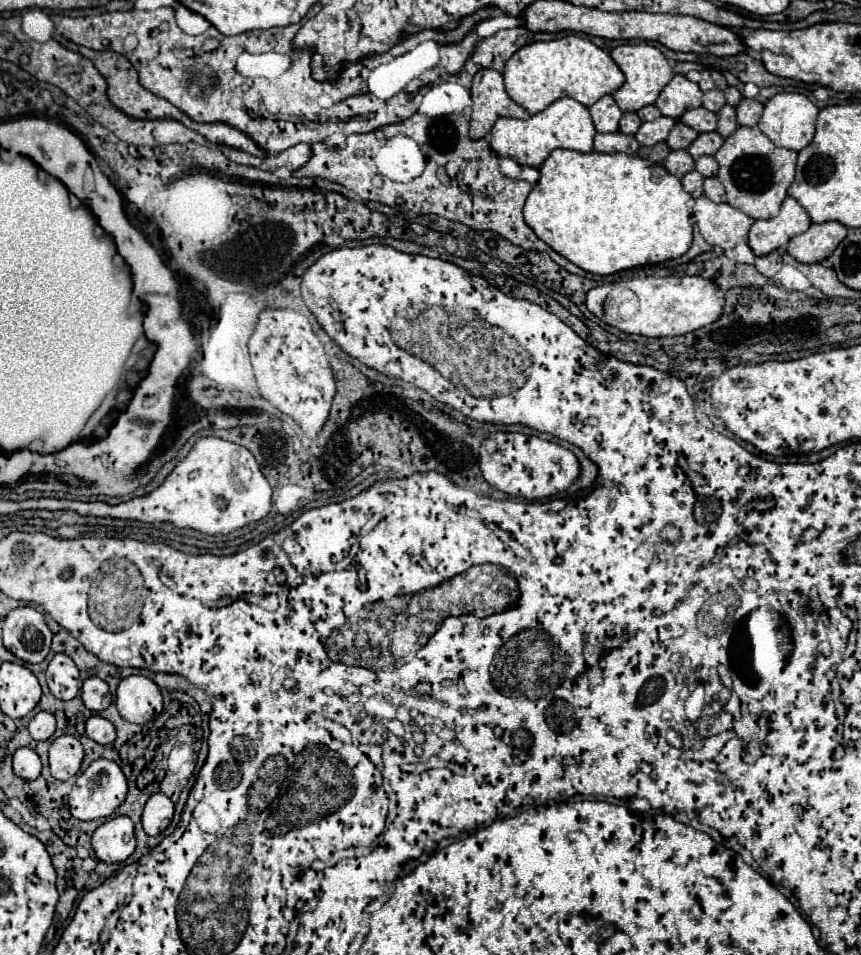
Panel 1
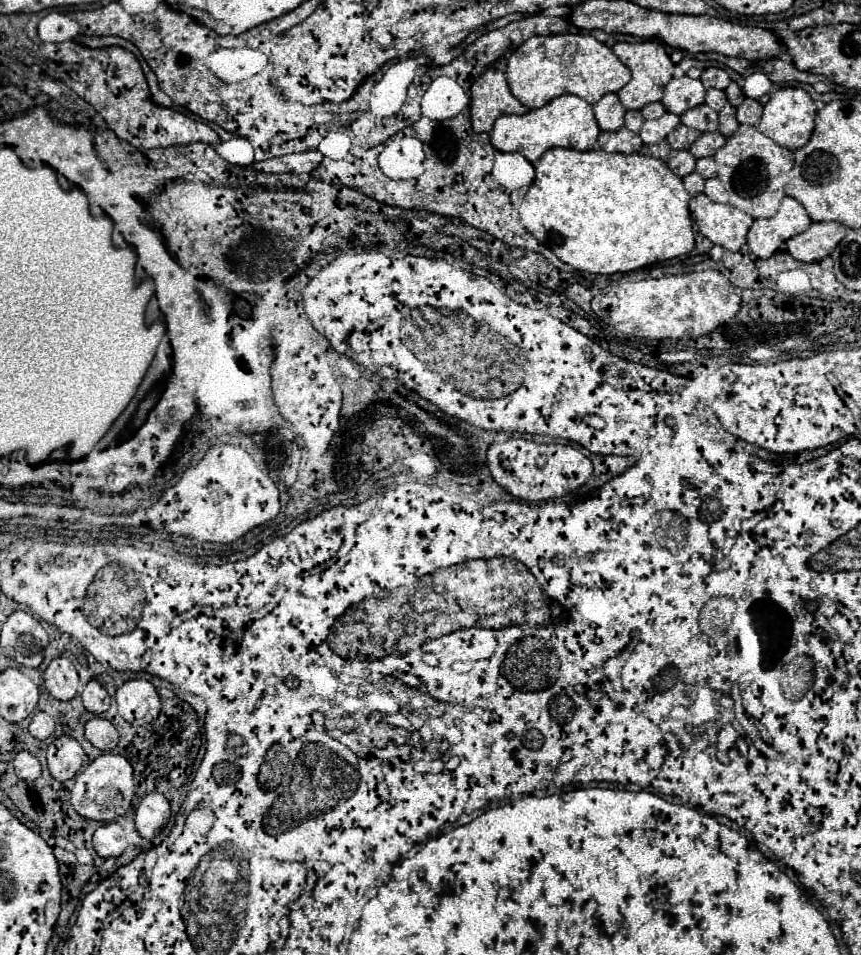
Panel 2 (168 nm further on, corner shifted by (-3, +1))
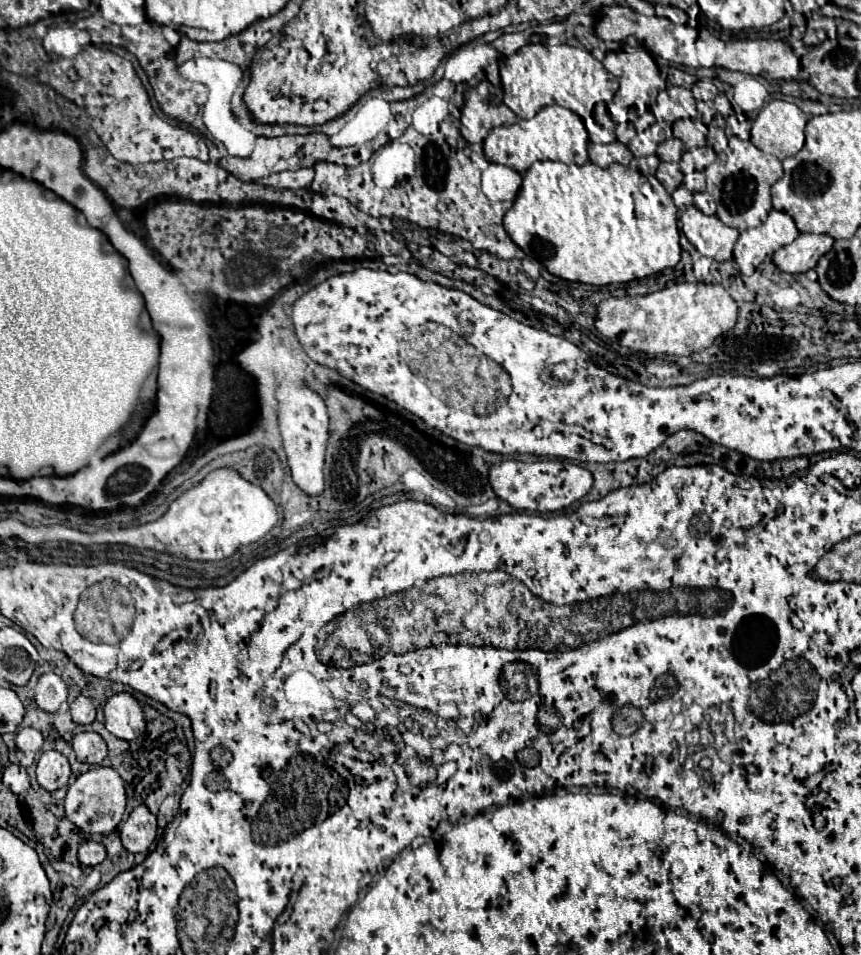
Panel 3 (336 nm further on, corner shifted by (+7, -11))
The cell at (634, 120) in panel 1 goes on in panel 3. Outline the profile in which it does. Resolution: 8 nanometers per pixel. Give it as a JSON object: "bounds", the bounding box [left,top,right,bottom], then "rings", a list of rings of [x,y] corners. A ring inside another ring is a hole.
{"bounds":[615,122,633,143],"rings":[[[627,122],[627,125],[623,125],[623,123],[616,124],[615,134],[618,141],[621,143],[629,143],[631,141],[631,137],[633,137],[633,127],[629,125],[631,122]]]}

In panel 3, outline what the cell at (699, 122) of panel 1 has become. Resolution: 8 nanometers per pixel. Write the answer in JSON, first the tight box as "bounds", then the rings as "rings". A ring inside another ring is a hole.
{"bounds":[672,113,708,150],"rings":[[[699,113],[695,119],[678,119],[672,125],[673,136],[683,141],[686,150],[706,145],[708,128],[701,121]]]}

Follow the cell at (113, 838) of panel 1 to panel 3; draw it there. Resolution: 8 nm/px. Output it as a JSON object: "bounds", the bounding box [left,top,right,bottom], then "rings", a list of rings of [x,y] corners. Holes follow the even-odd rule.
{"bounds":[79,841,107,867],"rings":[[[85,841],[85,843],[81,843],[81,847],[79,847],[79,861],[81,861],[81,865],[85,865],[85,867],[95,867],[95,865],[99,865],[105,857],[107,857],[105,847],[103,847],[101,843],[97,843],[97,841]]]}

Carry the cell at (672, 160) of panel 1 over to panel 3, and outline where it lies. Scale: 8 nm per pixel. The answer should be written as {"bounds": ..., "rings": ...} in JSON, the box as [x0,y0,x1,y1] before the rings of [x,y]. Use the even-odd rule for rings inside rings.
{"bounds":[655,161,683,193],"rings":[[[661,161],[655,177],[659,179],[659,183],[661,183],[669,193],[673,193],[673,191],[683,183],[683,173],[681,173],[681,169],[679,169],[677,163],[663,163],[663,161]]]}

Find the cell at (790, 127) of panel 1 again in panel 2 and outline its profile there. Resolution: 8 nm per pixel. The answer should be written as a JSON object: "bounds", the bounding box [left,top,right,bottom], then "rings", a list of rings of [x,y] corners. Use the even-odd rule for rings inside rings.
{"bounds":[757,87,817,151],"rings":[[[781,87],[771,95],[769,103],[764,105],[763,117],[757,125],[757,129],[763,135],[771,137],[781,147],[785,147],[789,151],[797,151],[799,147],[805,147],[809,143],[809,139],[813,135],[815,115],[817,115],[817,107],[807,91],[803,91],[799,87]]]}

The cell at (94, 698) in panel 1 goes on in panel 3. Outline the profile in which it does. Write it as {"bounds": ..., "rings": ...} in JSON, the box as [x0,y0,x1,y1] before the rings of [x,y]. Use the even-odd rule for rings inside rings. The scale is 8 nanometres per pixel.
{"bounds":[69,695,95,725],"rings":[[[79,695],[69,707],[71,707],[71,715],[73,715],[75,723],[89,725],[89,723],[95,721],[95,707],[93,707],[93,703],[91,703],[89,697]]]}

